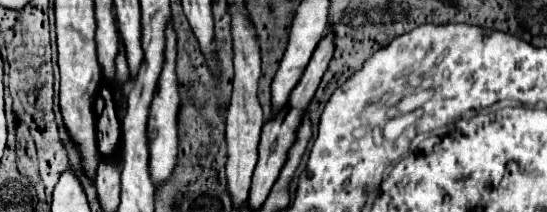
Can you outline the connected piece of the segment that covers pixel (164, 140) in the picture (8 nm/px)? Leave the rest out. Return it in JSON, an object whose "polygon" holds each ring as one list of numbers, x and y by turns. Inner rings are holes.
{"polygon":[[168,24,166,30,166,64,162,68,158,86,156,86,156,94,150,106,150,118,148,118,148,140,150,140,150,174,154,184,166,180,174,168,174,160,176,160,176,146,178,146,178,138,176,138,176,112,178,112,178,82,176,82,176,74,174,74,174,62,176,62,176,34,172,30,172,26]]}

